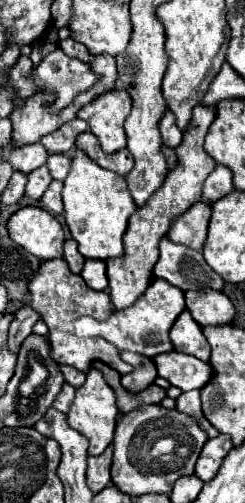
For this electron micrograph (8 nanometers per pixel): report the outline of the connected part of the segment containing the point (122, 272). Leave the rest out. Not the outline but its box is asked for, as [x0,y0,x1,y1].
[106,106,216,310]

